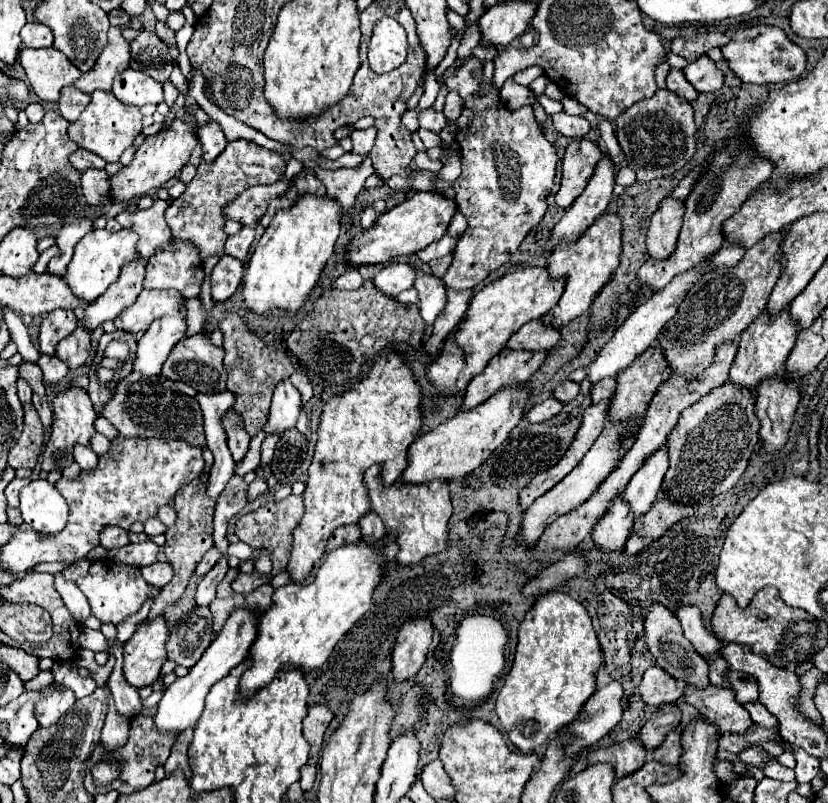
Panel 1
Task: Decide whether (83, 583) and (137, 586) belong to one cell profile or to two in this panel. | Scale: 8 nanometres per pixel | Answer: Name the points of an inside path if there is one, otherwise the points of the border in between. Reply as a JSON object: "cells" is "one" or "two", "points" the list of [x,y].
{"cells":"one","points":[[122,594]]}

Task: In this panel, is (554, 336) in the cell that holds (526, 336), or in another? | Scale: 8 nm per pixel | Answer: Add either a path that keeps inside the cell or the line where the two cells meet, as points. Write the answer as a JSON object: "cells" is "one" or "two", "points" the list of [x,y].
{"cells":"one","points":[[539,337]]}

